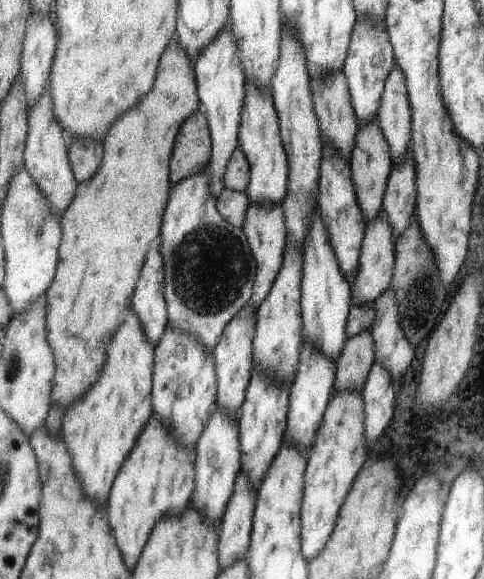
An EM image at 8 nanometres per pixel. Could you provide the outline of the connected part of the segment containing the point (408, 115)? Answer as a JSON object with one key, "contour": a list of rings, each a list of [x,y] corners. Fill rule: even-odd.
{"contour":[[[398,65],[390,71],[385,82],[377,115],[383,137],[391,146],[391,157],[396,165],[409,153],[412,136],[412,113],[403,72]]]}

